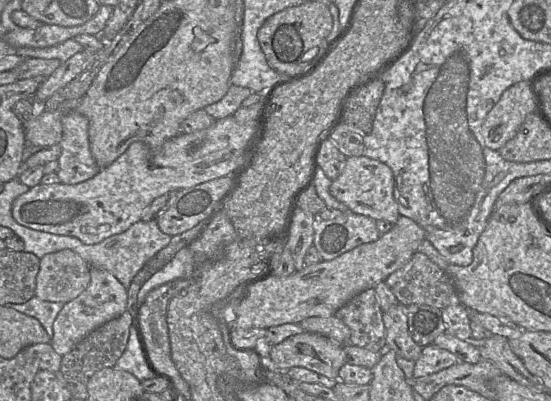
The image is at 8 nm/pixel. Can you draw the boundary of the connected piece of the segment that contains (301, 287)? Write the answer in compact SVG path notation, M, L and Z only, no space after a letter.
M399 215L391 230L381 234L374 242L359 245L333 260L322 260L314 265L306 266L287 277L273 275L266 280L249 285L242 298L233 300L226 307L226 311L233 315L230 324L232 328L237 329L268 329L287 323L299 324L309 317L334 316L335 312L354 296L364 290L374 289L378 283L385 281L390 274L402 268L418 252L418 247L424 239L426 239L426 233L415 221Z

